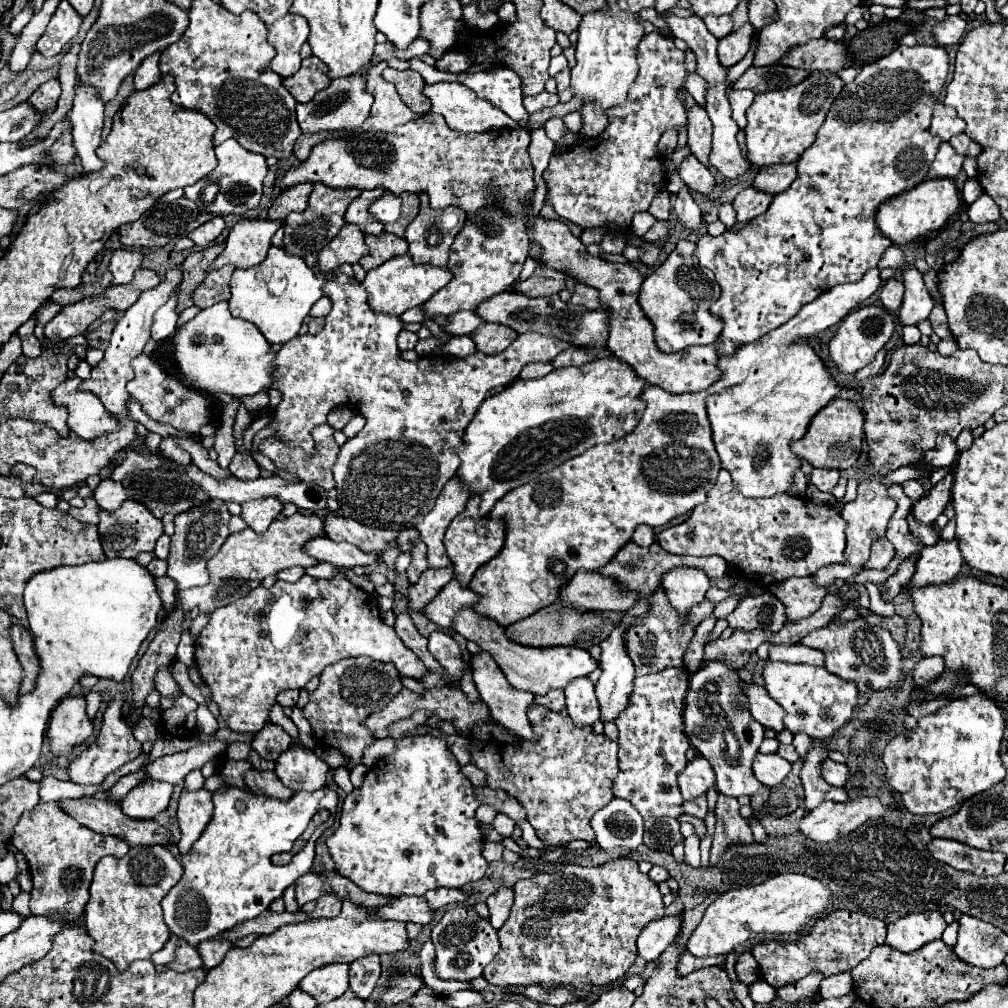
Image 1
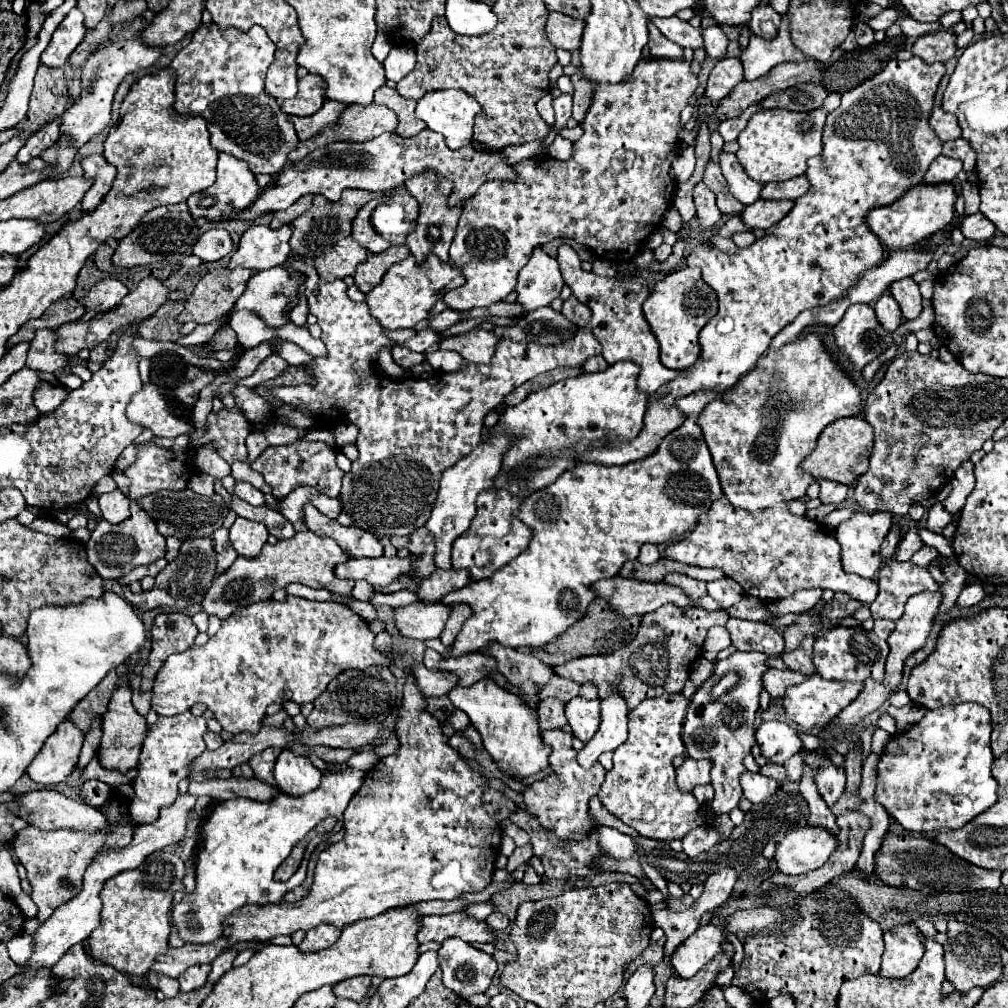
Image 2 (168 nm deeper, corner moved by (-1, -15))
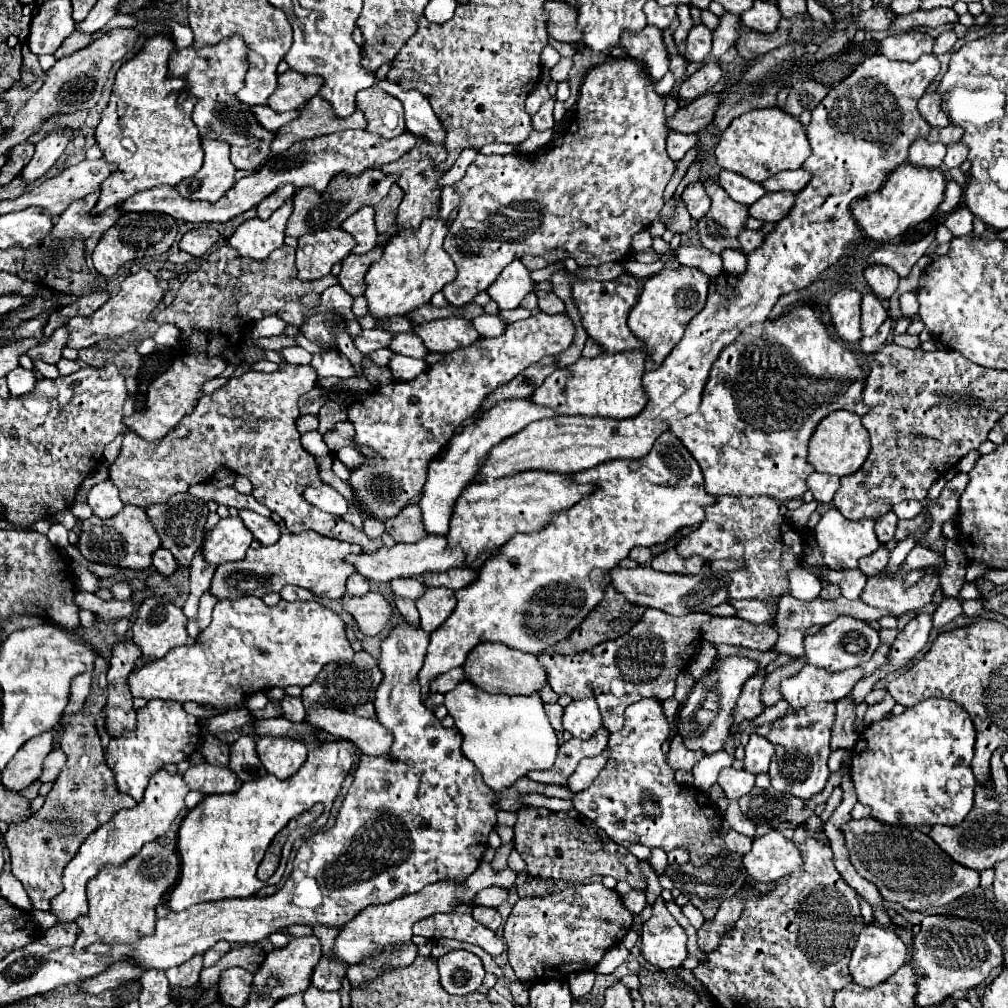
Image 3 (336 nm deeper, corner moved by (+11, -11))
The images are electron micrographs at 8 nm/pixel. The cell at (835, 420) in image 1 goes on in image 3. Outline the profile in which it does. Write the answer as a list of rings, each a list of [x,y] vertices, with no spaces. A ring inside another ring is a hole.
[[[834,411],[828,417],[824,417],[810,443],[808,443],[808,463],[818,471],[818,473],[830,473],[830,475],[850,475],[862,467],[870,451],[870,439],[868,431],[862,427],[860,417],[850,411]]]

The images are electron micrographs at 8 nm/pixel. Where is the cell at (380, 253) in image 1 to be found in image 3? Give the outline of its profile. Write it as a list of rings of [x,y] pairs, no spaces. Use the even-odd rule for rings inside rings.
[[[378,245],[374,247],[370,253],[366,255],[354,255],[350,253],[344,261],[342,261],[342,271],[338,275],[340,279],[340,285],[354,297],[362,295],[364,289],[366,289],[366,283],[364,283],[364,275],[368,271],[368,267],[378,261],[382,257],[382,251],[384,251],[384,245]]]

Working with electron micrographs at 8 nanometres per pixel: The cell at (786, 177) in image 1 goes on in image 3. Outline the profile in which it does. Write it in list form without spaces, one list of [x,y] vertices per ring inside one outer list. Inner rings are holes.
[[[796,169],[796,171],[782,171],[770,179],[766,179],[762,183],[762,187],[766,191],[790,191],[790,193],[798,193],[800,189],[804,189],[810,181],[810,173],[804,169]]]

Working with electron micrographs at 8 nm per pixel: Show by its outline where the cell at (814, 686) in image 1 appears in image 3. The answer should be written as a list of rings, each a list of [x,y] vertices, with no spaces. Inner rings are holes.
[[[806,665],[798,675],[782,679],[780,693],[796,709],[802,709],[810,703],[836,703],[850,695],[858,679],[862,679],[860,667],[840,673],[828,673],[826,669]]]

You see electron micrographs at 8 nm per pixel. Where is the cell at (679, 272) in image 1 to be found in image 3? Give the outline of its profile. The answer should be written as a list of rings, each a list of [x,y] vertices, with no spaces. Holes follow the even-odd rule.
[[[680,265],[678,269],[662,269],[654,277],[648,277],[642,295],[638,297],[636,305],[630,311],[628,325],[634,331],[638,339],[644,341],[644,349],[648,353],[646,357],[646,371],[658,369],[666,355],[674,349],[678,339],[682,339],[682,331],[686,323],[702,311],[706,305],[708,295],[708,277],[698,267],[686,267]]]

